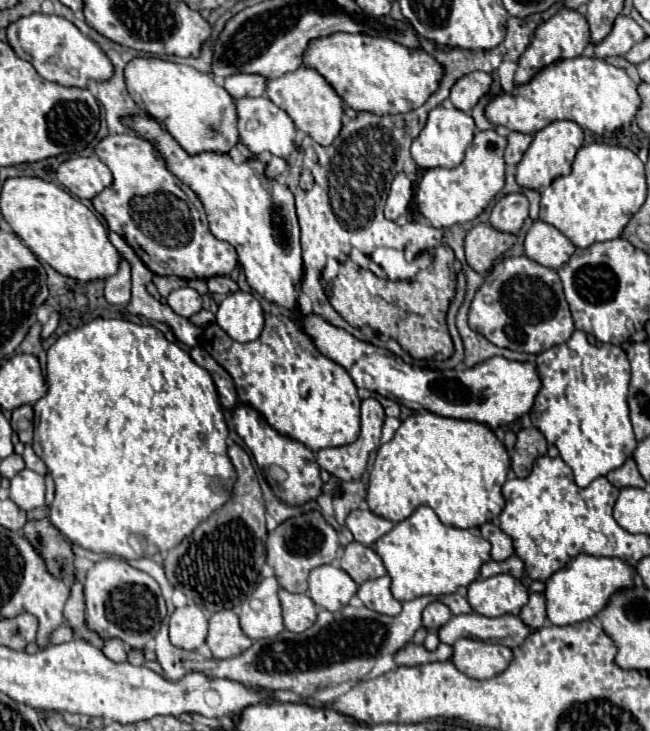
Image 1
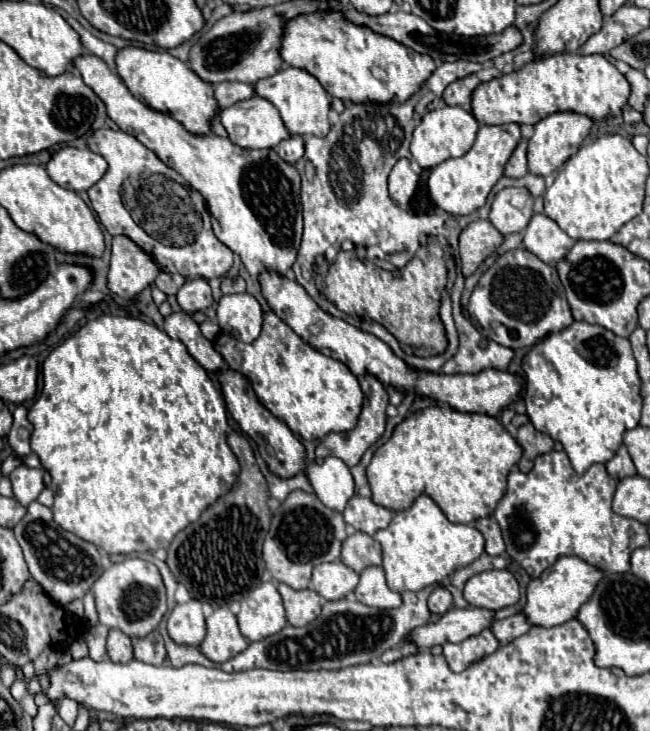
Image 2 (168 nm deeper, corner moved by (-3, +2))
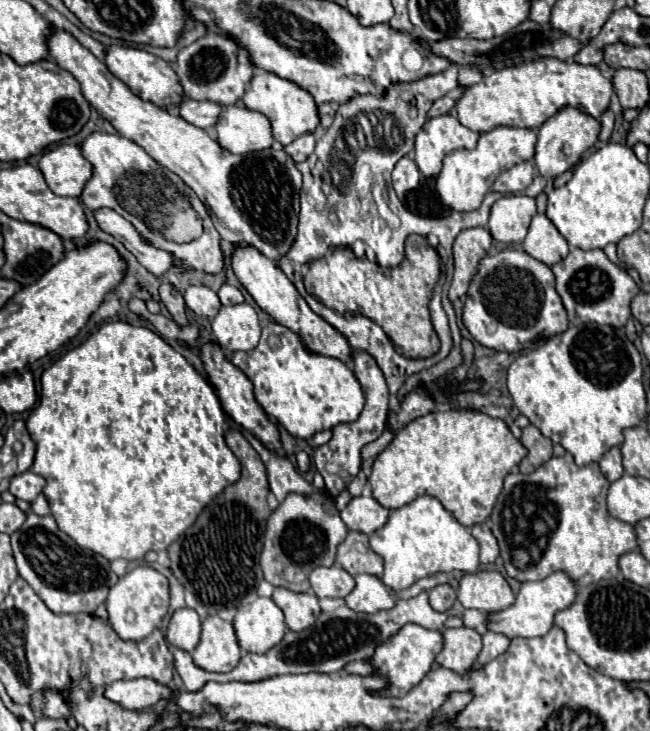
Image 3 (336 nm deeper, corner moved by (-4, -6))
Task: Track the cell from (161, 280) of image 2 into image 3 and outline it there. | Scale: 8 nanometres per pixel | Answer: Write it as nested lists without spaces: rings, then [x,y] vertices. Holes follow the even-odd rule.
[[[162,284],[160,286],[160,298],[166,304],[168,312],[172,314],[172,320],[178,326],[188,326],[188,318],[186,318],[186,306],[182,300],[182,294],[172,286],[172,284]]]

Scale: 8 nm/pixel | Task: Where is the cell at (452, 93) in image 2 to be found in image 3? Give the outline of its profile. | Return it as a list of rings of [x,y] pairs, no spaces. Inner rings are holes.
[[[448,96],[438,98],[438,100],[432,104],[432,108],[430,108],[428,116],[430,116],[430,118],[434,118],[434,116],[440,116],[440,114],[448,114],[454,106],[456,106],[456,100],[452,100],[452,98],[448,98]]]

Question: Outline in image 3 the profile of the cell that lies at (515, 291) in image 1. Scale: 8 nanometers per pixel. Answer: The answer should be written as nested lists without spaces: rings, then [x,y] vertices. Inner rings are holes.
[[[514,248],[486,256],[466,294],[462,320],[472,338],[492,350],[522,352],[530,342],[560,334],[568,328],[568,316],[554,288],[552,270]]]

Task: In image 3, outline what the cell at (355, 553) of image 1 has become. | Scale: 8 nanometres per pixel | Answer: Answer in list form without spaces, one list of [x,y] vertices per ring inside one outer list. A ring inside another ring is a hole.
[[[348,532],[348,538],[338,546],[336,562],[350,574],[372,574],[382,578],[384,572],[384,560],[372,552],[368,544],[368,536],[362,532]]]

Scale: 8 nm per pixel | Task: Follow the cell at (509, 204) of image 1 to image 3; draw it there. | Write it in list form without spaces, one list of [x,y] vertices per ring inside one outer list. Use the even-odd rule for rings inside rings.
[[[502,196],[490,212],[488,230],[494,240],[518,244],[524,240],[530,220],[536,214],[536,202],[530,196]]]

